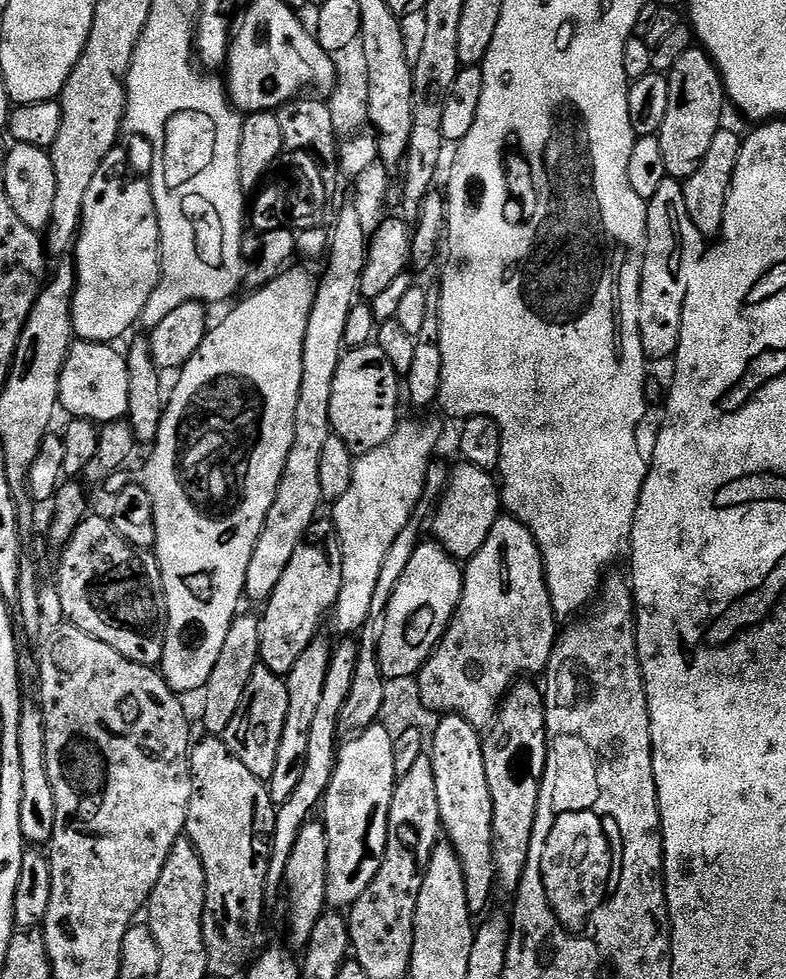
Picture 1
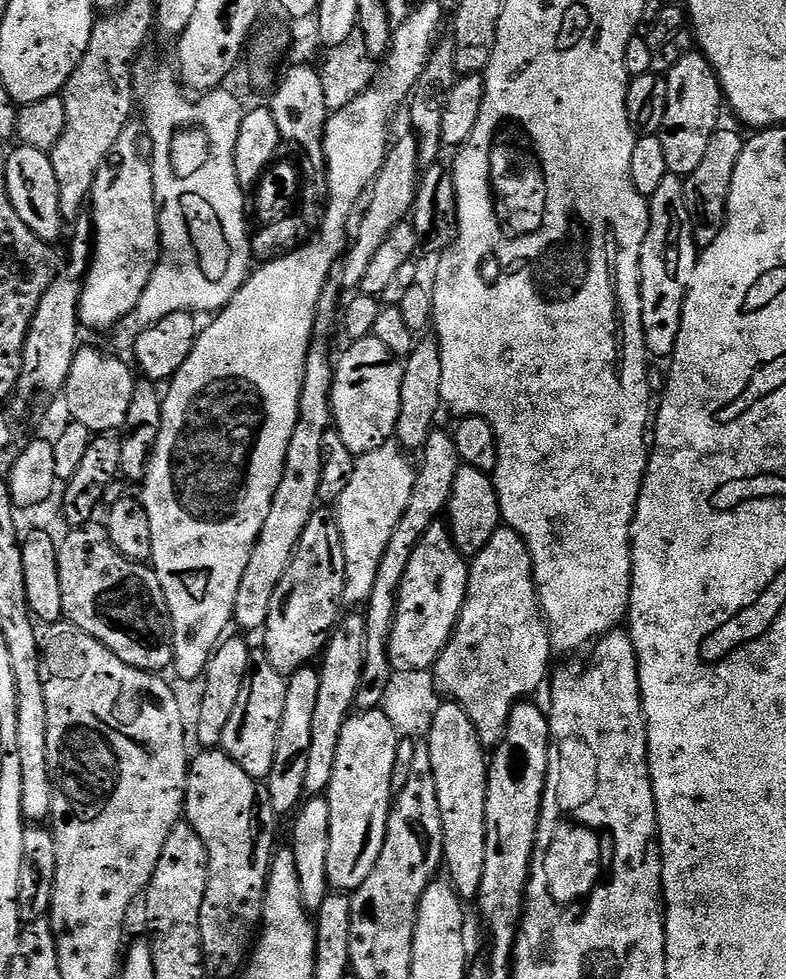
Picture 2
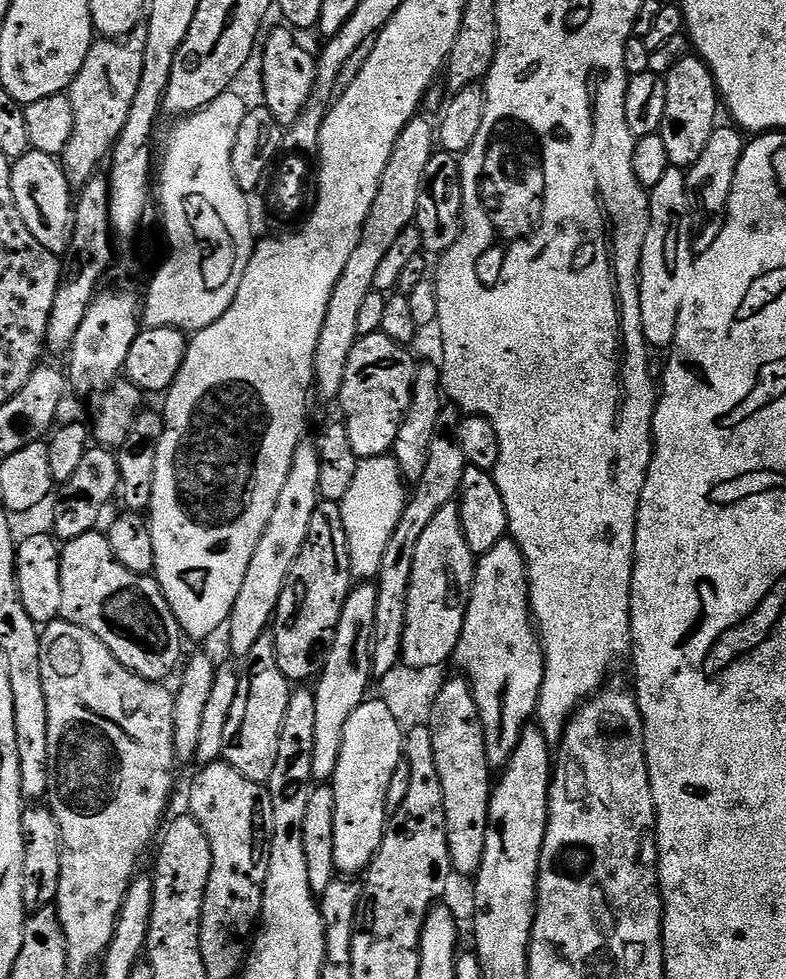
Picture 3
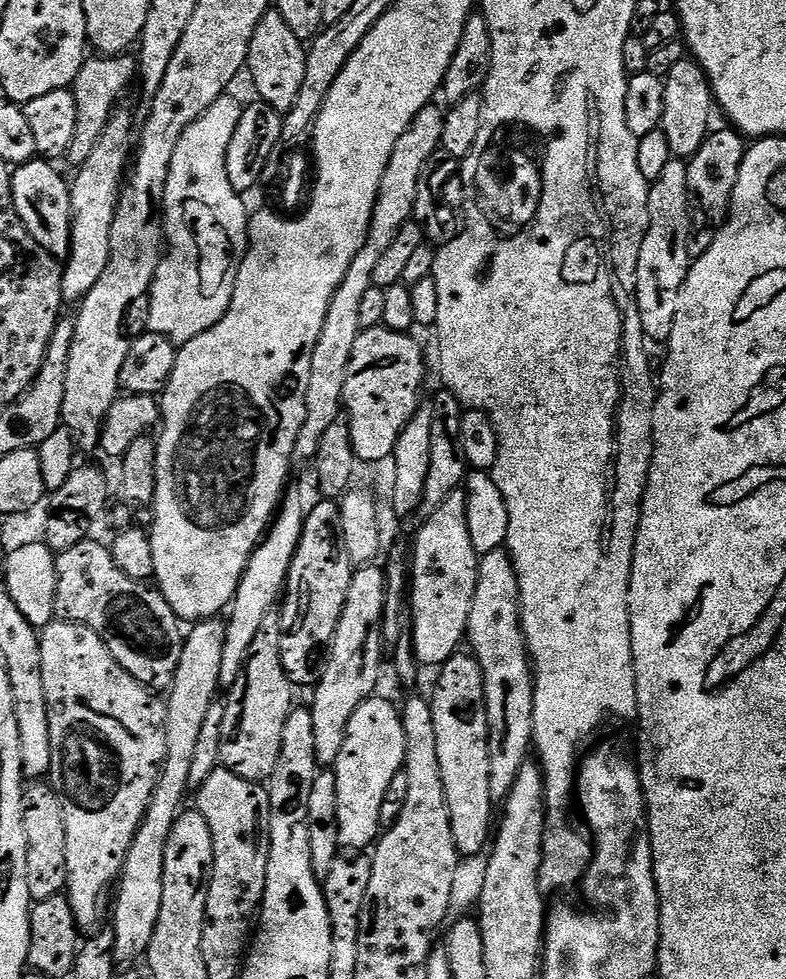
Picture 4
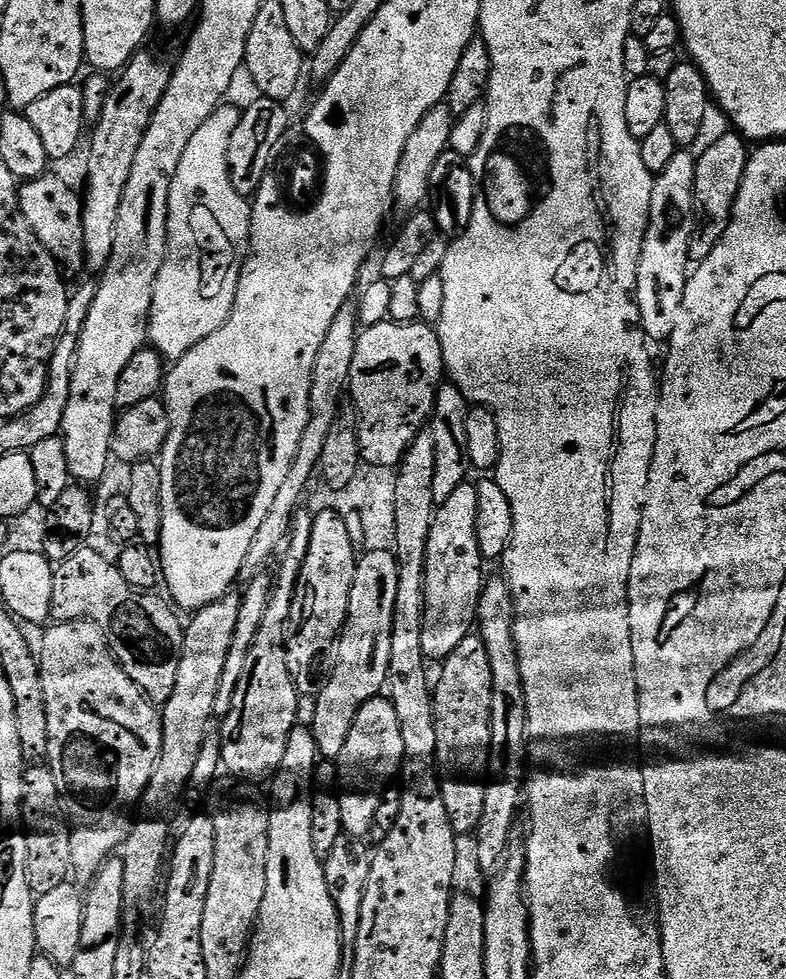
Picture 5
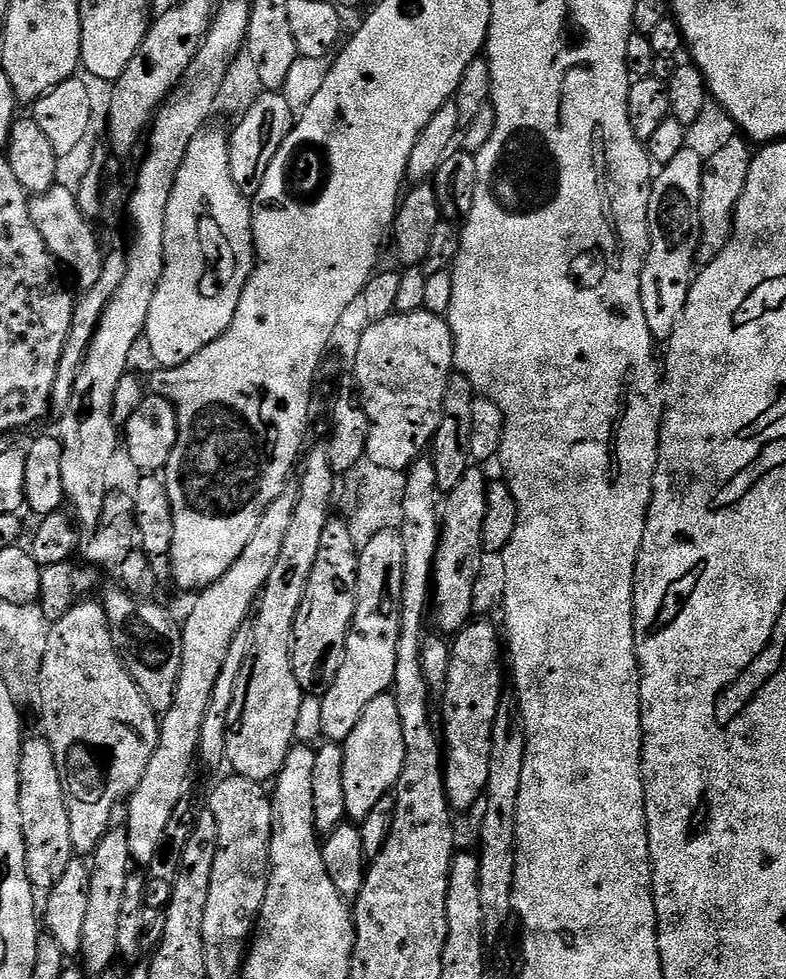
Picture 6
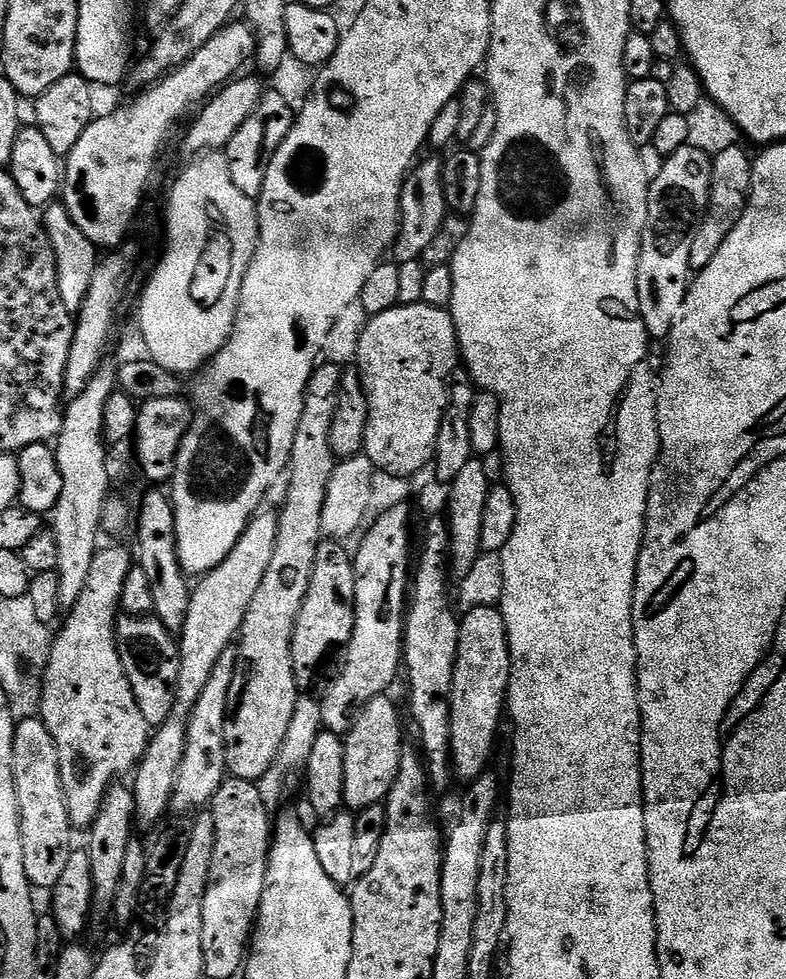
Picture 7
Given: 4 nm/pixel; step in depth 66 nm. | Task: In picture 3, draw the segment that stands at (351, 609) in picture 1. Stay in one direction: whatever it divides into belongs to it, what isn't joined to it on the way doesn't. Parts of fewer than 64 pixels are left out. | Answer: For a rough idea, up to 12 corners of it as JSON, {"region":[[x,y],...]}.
{"region":[[365,456],[346,498],[350,570],[379,577],[410,492],[395,456]]}

